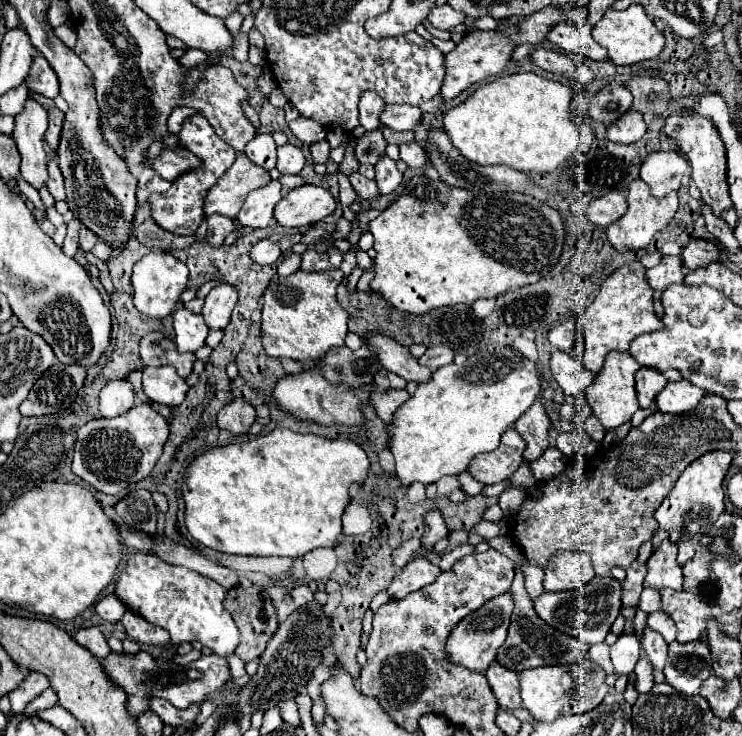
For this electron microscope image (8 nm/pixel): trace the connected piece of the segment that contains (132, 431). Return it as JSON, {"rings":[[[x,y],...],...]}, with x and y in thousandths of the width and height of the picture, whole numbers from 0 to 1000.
{"rings":[[[185,550],[168,564],[152,569],[128,569],[104,586],[98,643],[123,662],[158,673],[179,656],[195,651],[217,621],[220,602],[228,594],[228,575],[204,550]]]}

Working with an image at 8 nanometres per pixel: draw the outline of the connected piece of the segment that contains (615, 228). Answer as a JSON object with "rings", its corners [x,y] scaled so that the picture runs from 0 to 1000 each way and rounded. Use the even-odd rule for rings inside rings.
{"rings":[[[864,243],[850,249],[850,254],[845,260],[845,276],[848,276],[845,289],[834,300],[829,300],[829,303],[823,303],[818,308],[818,325],[826,333],[826,338],[834,341],[834,344],[869,338],[877,330],[880,319],[894,314],[904,303],[907,292],[912,289],[912,262],[904,262],[904,265],[894,268],[894,270],[883,270],[877,265],[875,254]]]}

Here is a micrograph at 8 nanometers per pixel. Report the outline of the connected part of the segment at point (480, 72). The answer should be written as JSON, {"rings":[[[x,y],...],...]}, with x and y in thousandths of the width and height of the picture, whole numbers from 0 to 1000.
{"rings":[[[632,42],[632,45],[627,45],[621,58],[600,77],[602,105],[600,105],[594,129],[600,135],[619,132],[632,115],[654,110],[656,105],[667,105],[667,102],[681,99],[683,88],[691,80],[689,75],[691,75],[694,64],[697,64],[697,58],[691,58],[691,53],[686,48],[673,45],[673,42]]]}

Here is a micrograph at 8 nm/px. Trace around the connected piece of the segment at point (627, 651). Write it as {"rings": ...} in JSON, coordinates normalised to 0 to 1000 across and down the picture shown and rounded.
{"rings":[[[840,860],[832,868],[832,874],[823,876],[823,901],[829,906],[823,917],[826,928],[837,917],[850,917],[858,898],[861,898],[861,871],[853,860]]]}

